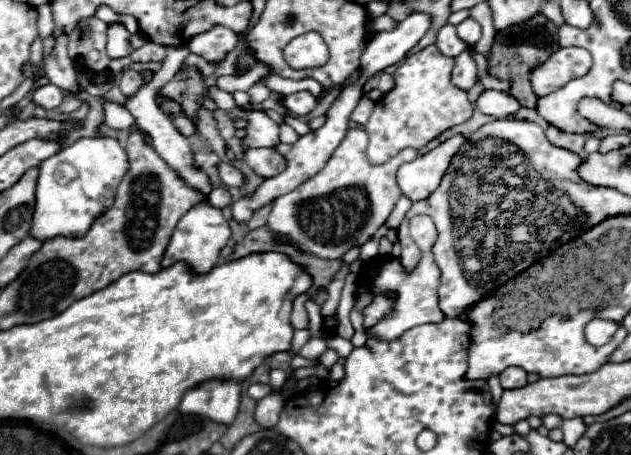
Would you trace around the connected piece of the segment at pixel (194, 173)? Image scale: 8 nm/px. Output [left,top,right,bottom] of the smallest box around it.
[125,46,211,194]

